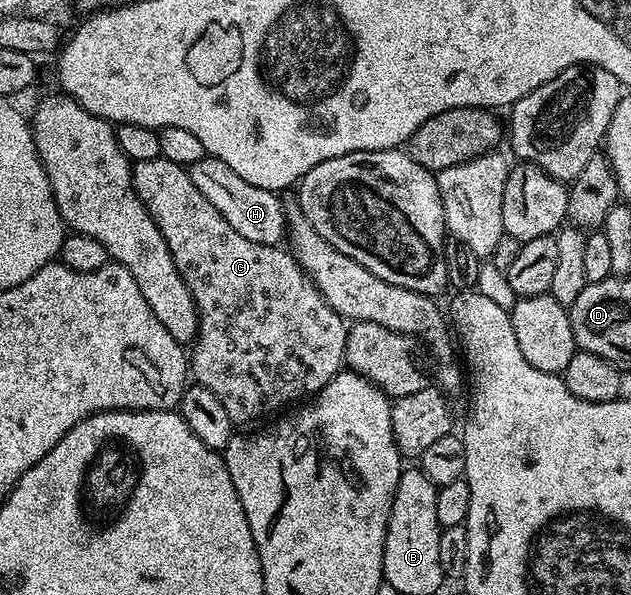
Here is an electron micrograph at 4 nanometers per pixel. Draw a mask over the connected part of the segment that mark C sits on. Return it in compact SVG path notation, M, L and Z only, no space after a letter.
M162 154L157 158L149 158L149 162L132 163L131 177L136 194L141 198L145 210L149 210L157 230L161 230L161 238L165 238L165 246L169 246L169 254L185 282L185 286L189 286L189 294L193 294L195 309L199 311L199 330L193 341L195 349L190 349L189 352L189 372L194 383L201 385L205 390L213 390L213 394L217 394L217 399L221 401L221 406L225 406L232 425L235 426L247 424L250 420L259 420L266 412L276 411L275 413L278 413L280 411L278 408L282 404L292 403L291 405L294 405L296 402L320 392L344 367L343 355L347 345L349 324L337 314L337 310L333 310L329 306L329 302L325 302L325 298L317 290L315 283L303 272L303 267L296 263L295 257L291 255L290 251L283 246L249 242L249 238L237 234L237 230L233 230L233 226L229 226L229 222L225 222L225 218L221 218L221 214L212 206L209 198L205 198L205 194L201 194L201 190L197 190L197 186L193 186L190 171L177 162L169 162Z

